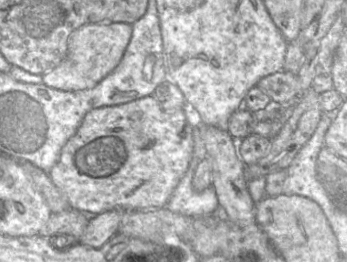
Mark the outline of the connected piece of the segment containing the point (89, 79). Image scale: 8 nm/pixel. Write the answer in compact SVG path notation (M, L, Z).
M104 22L79 27L70 35L67 54L54 69L42 75L42 83L62 91L79 91L96 86L120 63L132 36L132 25Z

